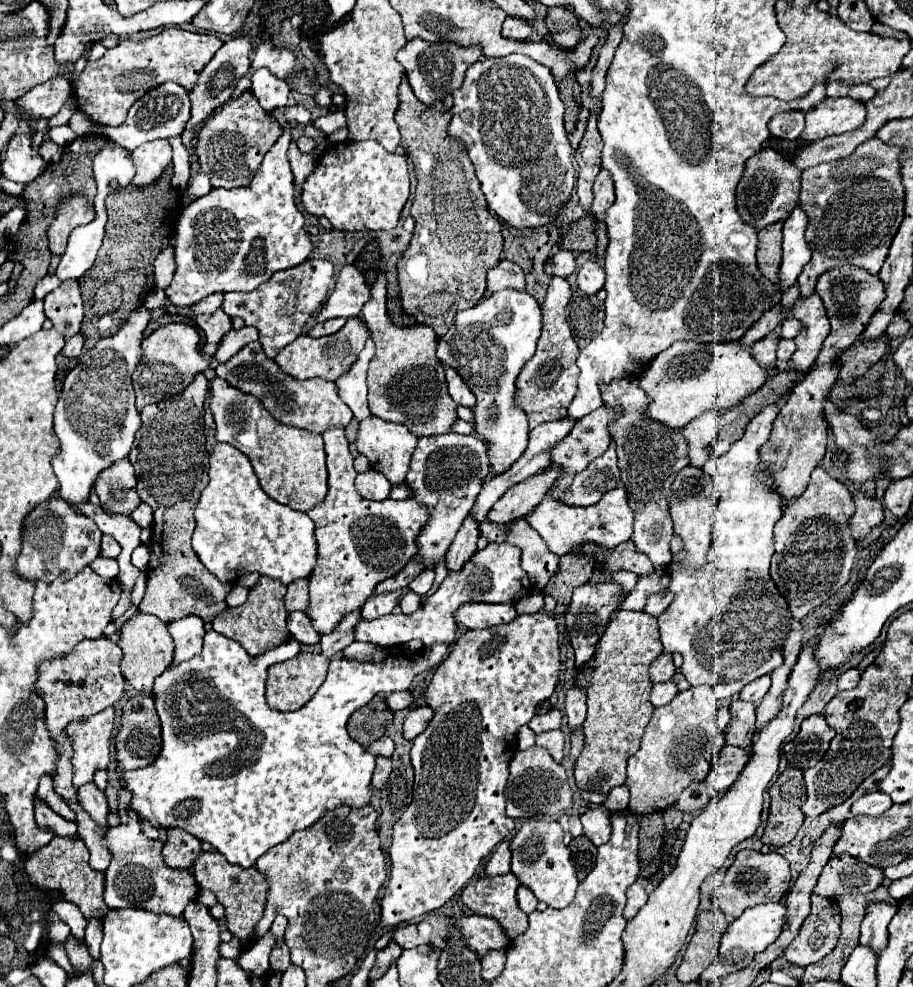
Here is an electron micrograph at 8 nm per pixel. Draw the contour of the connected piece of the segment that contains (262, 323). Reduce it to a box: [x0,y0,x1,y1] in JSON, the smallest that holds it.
[222,259,334,357]

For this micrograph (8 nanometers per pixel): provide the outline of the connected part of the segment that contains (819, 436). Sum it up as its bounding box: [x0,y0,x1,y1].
[760,267,884,501]

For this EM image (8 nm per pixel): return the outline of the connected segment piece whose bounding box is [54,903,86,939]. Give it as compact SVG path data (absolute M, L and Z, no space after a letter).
M64 903L64 905L54 905L54 911L58 913L58 917L70 927L72 935L76 935L76 939L84 937L84 927L86 927L86 919L82 915L82 911L74 905L74 903Z

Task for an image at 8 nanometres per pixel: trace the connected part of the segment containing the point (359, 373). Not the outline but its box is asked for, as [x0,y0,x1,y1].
[336,337,374,421]

